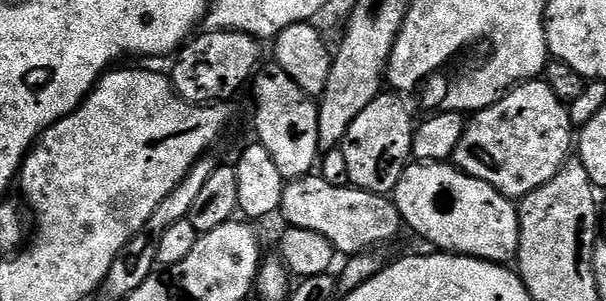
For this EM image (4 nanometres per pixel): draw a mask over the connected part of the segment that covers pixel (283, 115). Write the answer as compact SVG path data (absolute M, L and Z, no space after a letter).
M270 64L258 69L251 82L257 97L256 141L275 160L279 172L287 180L303 178L314 173L322 153L319 144L319 112L315 98L308 95L279 65Z

